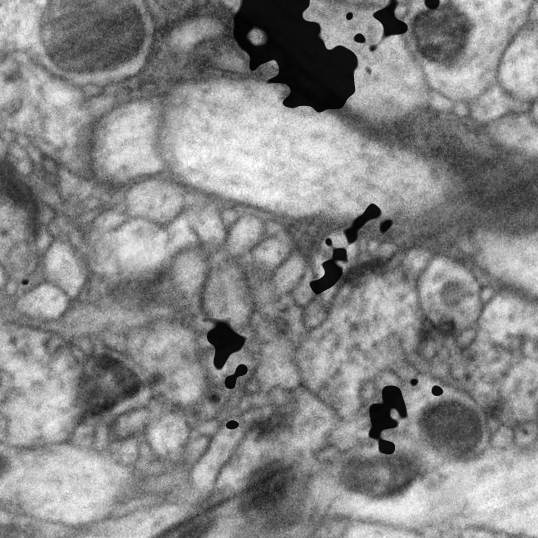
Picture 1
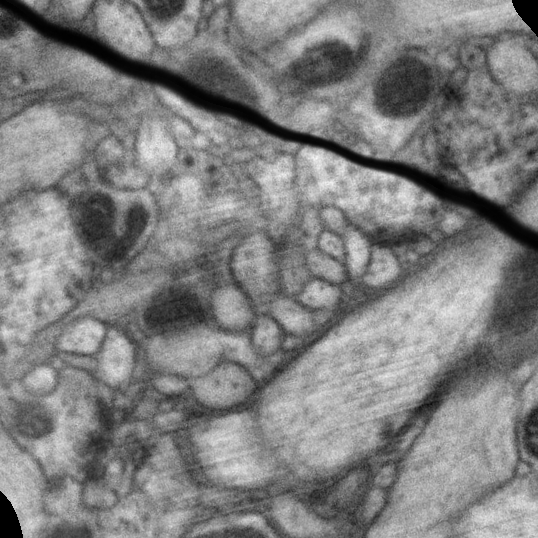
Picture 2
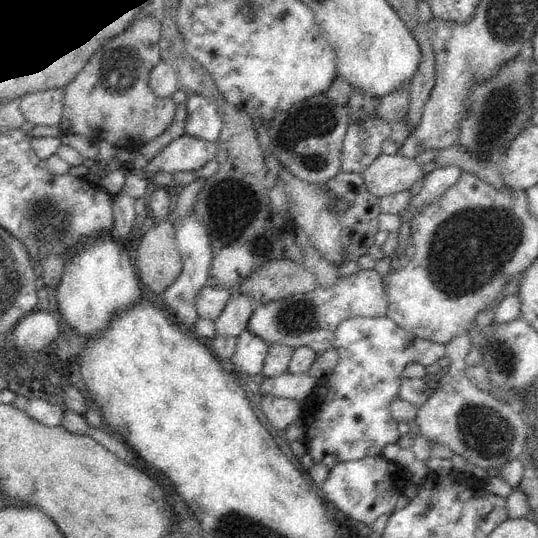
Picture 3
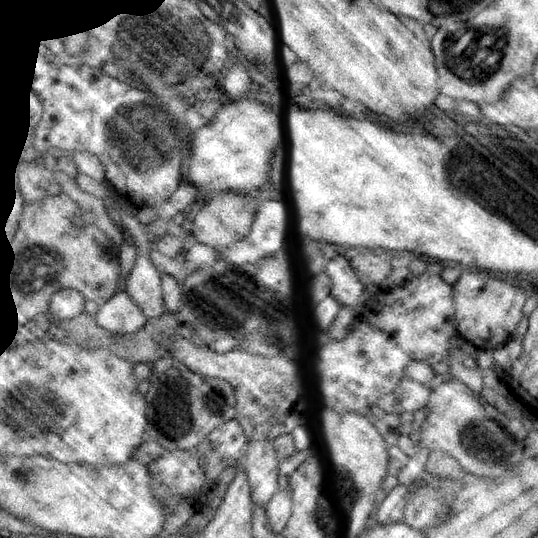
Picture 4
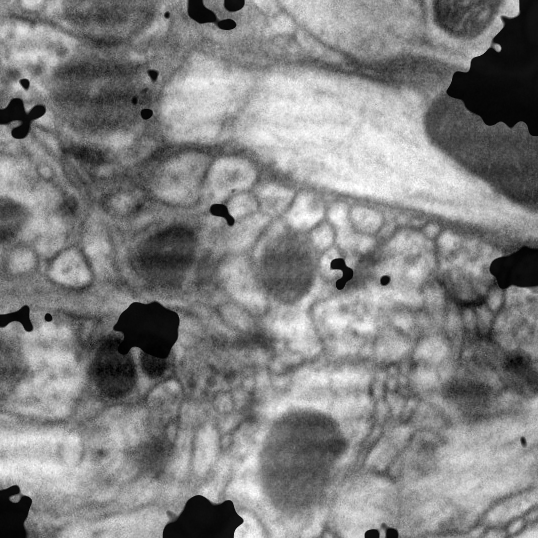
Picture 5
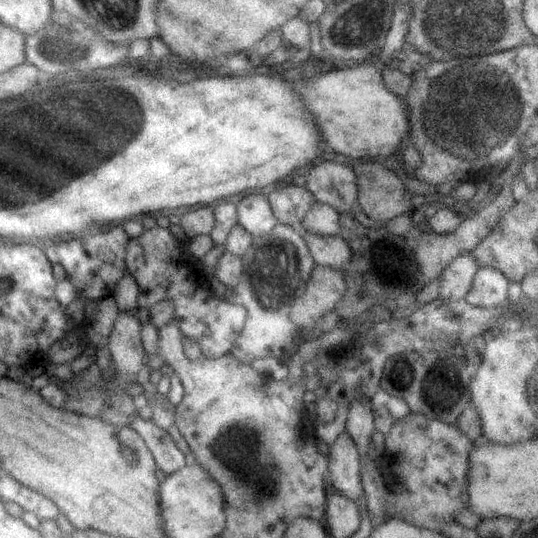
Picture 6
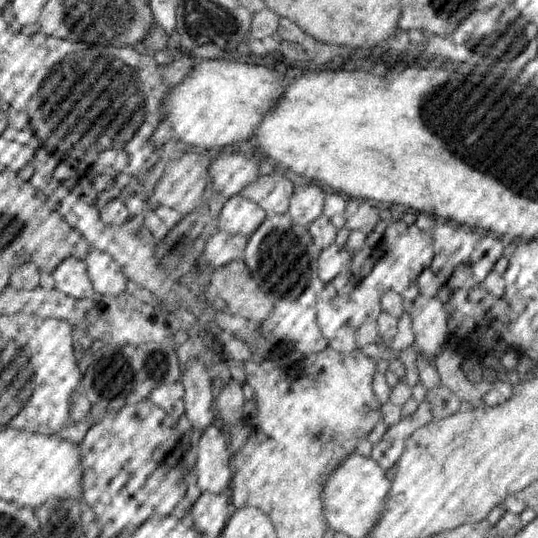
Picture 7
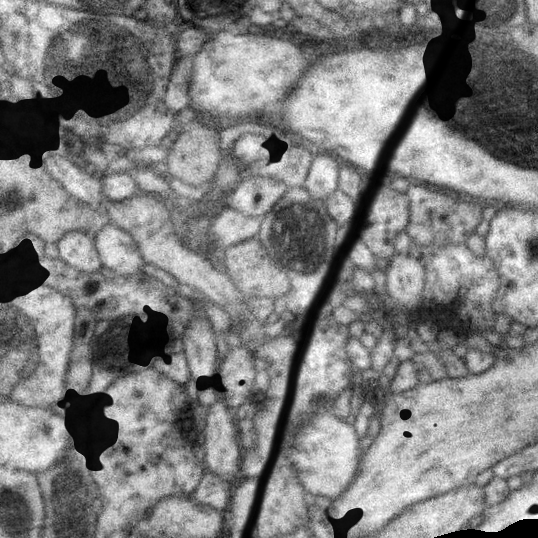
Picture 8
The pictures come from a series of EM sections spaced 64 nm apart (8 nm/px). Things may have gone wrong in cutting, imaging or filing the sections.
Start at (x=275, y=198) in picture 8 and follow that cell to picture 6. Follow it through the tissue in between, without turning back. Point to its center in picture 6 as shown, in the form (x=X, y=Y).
(x=320, y=219)

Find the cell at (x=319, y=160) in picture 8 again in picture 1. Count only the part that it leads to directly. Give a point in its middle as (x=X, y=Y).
(x=270, y=254)

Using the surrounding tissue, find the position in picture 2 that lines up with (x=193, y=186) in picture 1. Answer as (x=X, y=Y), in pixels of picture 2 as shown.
(x=265, y=384)

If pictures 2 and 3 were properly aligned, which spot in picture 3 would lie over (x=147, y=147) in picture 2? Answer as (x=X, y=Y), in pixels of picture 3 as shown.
(x=380, y=167)

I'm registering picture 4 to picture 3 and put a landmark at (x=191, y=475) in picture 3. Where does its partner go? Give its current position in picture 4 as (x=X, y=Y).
(x=399, y=158)

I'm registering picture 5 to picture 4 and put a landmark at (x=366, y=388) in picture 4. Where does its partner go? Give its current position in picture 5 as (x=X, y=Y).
(x=361, y=338)

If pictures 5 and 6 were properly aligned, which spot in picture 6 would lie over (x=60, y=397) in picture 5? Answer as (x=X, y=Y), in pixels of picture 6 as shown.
(x=492, y=416)

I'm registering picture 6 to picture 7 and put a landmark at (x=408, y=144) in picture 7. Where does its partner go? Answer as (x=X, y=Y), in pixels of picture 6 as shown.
(x=154, y=150)

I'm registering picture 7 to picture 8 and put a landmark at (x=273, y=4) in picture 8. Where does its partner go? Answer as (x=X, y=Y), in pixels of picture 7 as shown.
(x=264, y=32)

